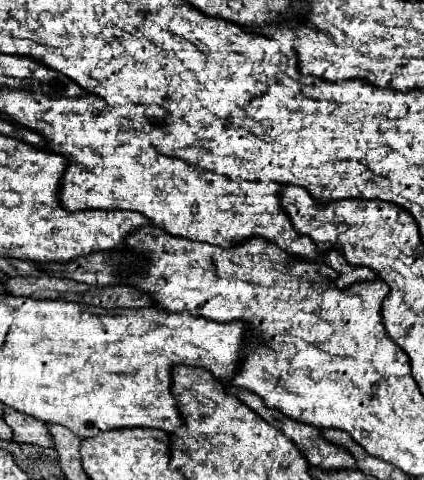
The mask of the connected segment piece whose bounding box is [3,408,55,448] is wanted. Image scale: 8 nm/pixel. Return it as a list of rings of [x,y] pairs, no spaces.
[[[5,408],[5,414],[3,414],[5,422],[13,428],[13,440],[15,442],[25,442],[25,444],[37,444],[37,446],[45,446],[45,448],[53,448],[55,442],[53,442],[53,436],[47,428],[45,422],[33,418],[33,416],[27,416],[27,414],[21,414],[13,408]]]

